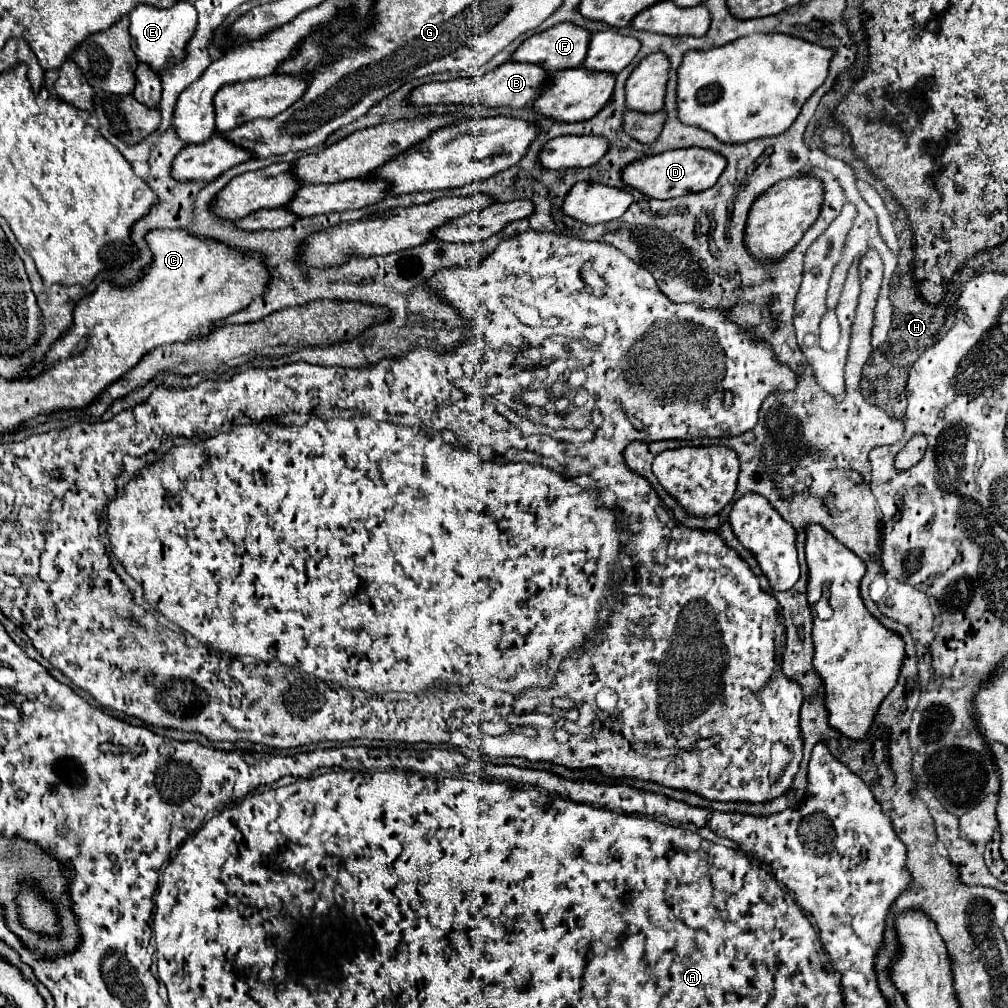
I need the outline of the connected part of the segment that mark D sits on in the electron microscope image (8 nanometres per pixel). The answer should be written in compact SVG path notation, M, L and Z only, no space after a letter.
M690 147L690 149L664 151L660 155L636 159L628 163L626 169L620 171L620 175L622 175L624 185L638 189L650 199L672 199L672 197L680 197L686 193L698 193L698 191L710 189L718 181L724 167L726 167L726 159L720 153Z

